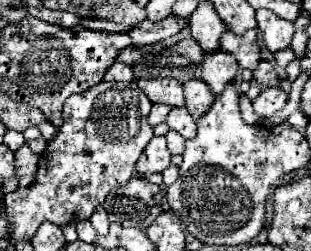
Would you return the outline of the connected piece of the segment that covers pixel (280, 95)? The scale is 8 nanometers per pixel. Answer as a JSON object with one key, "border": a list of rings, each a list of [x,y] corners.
{"border":[[[264,88],[256,100],[252,100],[254,112],[262,118],[272,116],[274,112],[282,110],[286,104],[286,92],[282,88]]]}

